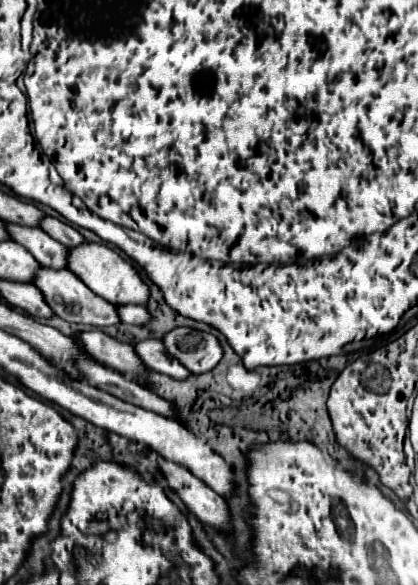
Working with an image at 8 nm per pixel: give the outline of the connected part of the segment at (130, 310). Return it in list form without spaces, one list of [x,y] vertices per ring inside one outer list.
[[[120,305],[118,313],[122,313],[122,323],[128,325],[148,325],[152,321],[150,311],[140,305]]]

